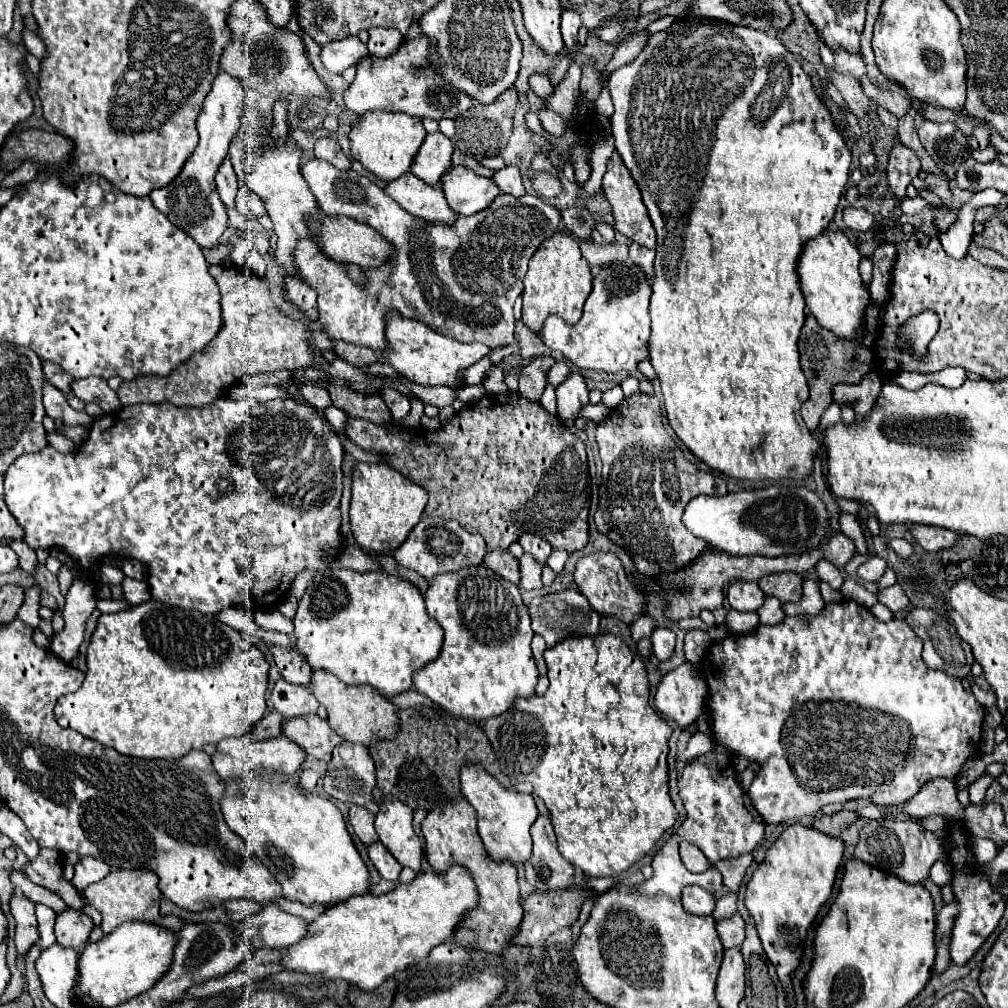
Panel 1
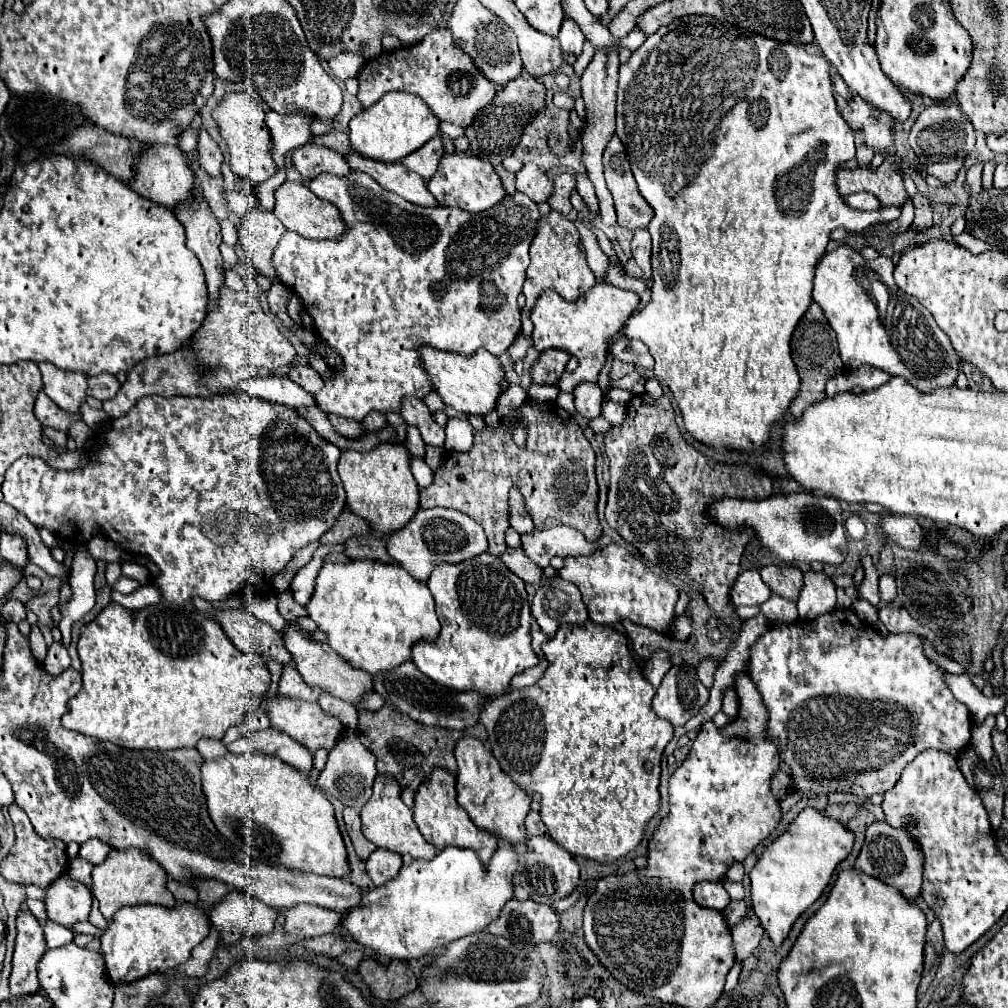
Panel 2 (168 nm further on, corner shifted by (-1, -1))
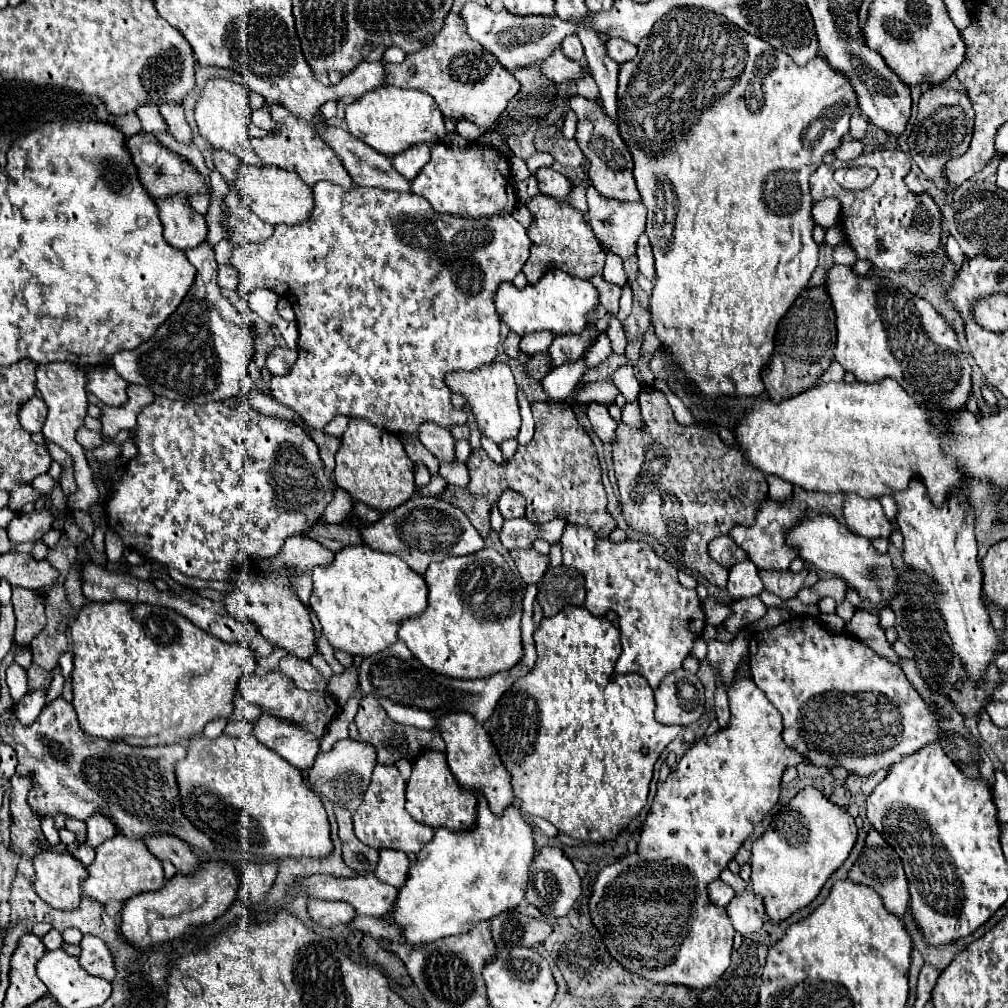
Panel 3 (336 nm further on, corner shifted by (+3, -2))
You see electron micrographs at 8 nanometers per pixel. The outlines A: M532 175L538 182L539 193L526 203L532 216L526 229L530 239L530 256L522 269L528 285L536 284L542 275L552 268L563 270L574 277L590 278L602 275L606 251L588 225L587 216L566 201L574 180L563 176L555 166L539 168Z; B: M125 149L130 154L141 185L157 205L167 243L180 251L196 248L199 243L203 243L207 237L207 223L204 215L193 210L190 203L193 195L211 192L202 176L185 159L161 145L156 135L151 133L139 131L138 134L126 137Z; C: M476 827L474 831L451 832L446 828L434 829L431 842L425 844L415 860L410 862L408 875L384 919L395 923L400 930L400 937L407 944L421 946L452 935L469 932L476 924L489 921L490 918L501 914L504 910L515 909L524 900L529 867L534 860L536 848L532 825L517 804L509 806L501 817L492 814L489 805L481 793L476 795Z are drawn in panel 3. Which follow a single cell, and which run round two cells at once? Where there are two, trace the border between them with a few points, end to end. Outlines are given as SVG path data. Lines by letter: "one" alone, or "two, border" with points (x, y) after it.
A: two, border (539, 193), (551, 195), (565, 201)
B: two, border (190, 198), (186, 194), (178, 193), (154, 199)
C: one

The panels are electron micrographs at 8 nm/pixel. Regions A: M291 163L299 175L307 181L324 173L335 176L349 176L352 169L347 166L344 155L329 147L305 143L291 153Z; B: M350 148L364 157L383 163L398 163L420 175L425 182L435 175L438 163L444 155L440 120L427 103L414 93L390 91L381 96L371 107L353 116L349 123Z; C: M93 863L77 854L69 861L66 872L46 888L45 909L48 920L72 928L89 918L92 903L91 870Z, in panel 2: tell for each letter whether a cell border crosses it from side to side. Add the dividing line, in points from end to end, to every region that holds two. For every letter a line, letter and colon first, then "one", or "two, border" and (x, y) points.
A: one
B: two, border (438, 134), (406, 154), (399, 161)
C: two, border (66, 871), (78, 880), (91, 890)

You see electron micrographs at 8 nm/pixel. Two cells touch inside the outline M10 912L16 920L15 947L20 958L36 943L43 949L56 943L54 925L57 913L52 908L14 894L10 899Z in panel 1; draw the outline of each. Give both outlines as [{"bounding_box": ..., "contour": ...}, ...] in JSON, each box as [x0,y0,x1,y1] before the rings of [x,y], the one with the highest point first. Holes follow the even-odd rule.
[{"bounding_box":[10,894,39,958],"contour":[[[14,894],[10,899],[10,912],[16,920],[15,947],[18,956],[23,958],[26,951],[39,943],[38,922],[35,913],[36,903],[23,895]]]},{"bounding_box":[35,904,57,949],"contour":[[[36,904],[35,913],[38,922],[39,945],[41,945],[43,949],[50,948],[52,944],[56,943],[54,925],[57,913],[44,904]]]}]

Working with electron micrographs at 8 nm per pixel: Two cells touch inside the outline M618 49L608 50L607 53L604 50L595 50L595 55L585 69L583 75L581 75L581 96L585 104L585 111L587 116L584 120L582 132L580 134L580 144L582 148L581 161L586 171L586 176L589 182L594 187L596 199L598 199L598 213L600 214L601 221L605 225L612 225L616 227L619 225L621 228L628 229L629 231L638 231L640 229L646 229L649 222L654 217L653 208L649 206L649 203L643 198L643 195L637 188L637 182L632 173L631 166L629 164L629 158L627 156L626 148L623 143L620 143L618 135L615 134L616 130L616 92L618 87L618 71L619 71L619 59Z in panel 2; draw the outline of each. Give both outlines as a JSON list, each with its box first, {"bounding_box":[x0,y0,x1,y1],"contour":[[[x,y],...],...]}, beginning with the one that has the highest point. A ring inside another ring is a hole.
[{"bounding_box":[580,49,619,225],"contour":[[[618,49],[608,50],[595,50],[595,55],[581,75],[581,96],[585,104],[585,111],[587,116],[584,120],[582,132],[580,134],[580,144],[582,148],[581,161],[586,171],[586,176],[589,182],[594,187],[596,199],[598,199],[598,213],[600,214],[601,221],[605,225],[618,225],[618,216],[614,207],[613,196],[608,191],[604,179],[604,167],[602,164],[602,155],[604,147],[607,146],[608,139],[611,135],[615,134],[616,130],[616,92],[618,87],[618,71],[619,59]]]},{"bounding_box":[602,135,654,232],"contour":[[[611,135],[610,139],[608,139],[602,155],[602,164],[607,189],[613,196],[614,207],[618,216],[618,225],[632,232],[646,229],[654,217],[653,208],[649,206],[649,203],[641,195],[639,188],[637,188],[637,182],[629,164],[626,148],[623,143],[620,143],[618,135]]]}]

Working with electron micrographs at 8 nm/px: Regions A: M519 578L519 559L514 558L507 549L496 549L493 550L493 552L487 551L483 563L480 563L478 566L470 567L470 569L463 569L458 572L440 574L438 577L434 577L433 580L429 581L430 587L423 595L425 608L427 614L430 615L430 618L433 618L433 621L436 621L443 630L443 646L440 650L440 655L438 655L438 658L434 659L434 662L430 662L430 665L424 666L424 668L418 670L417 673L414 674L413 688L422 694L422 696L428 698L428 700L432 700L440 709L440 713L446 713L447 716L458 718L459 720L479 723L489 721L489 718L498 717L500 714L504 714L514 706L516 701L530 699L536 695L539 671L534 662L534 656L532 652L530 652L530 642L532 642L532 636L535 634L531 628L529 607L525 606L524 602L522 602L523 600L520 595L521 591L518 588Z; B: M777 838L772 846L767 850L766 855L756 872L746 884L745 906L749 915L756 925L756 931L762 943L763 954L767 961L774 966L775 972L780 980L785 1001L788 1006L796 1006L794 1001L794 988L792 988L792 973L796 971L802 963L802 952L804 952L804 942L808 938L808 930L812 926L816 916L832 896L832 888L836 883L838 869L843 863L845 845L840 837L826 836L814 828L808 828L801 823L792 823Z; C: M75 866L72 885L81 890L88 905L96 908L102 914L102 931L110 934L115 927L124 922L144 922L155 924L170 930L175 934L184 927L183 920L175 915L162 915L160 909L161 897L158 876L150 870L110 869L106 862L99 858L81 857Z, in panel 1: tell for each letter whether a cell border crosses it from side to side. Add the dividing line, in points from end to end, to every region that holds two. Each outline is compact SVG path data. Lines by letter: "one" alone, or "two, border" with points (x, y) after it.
A: two, border (482, 565), (500, 576), (517, 585)
B: one
C: two, border (111, 870), (97, 881), (90, 883), (82, 891)

